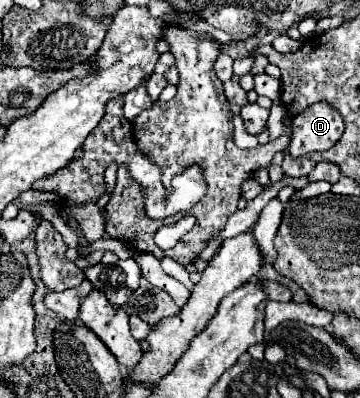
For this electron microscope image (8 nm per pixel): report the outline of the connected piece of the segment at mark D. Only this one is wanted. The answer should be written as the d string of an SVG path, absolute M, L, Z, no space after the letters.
M317 102L293 118L289 154L305 156L309 152L329 150L333 144L337 144L341 134L343 134L341 114L333 106Z

